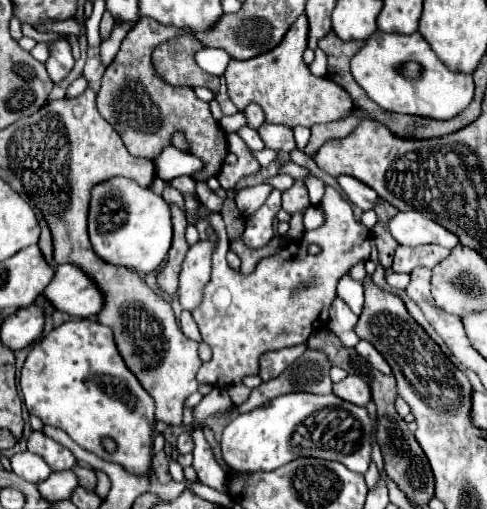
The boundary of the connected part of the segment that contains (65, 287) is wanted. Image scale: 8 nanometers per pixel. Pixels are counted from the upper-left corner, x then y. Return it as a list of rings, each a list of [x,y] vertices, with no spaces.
[[[56,266],[54,278],[44,288],[44,298],[60,312],[78,318],[94,318],[102,308],[102,294],[96,284],[76,266]]]

